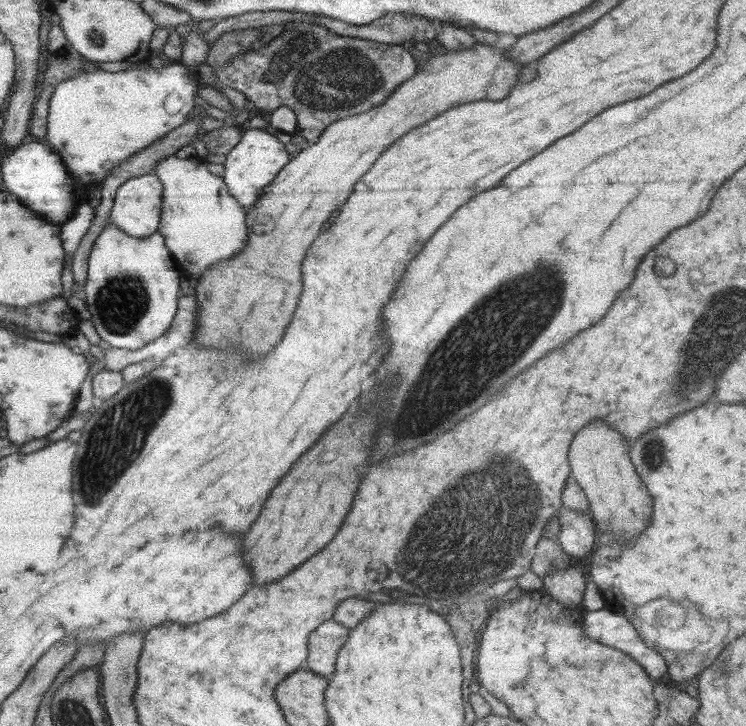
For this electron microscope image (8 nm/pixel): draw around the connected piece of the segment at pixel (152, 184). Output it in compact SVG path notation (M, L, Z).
M150 173L122 183L117 191L110 222L133 238L147 238L160 226L162 183Z

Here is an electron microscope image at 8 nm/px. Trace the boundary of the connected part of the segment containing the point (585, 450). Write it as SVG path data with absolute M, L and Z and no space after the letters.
M592 420L588 422L572 440L570 444L570 468L571 475L585 492L589 502L589 514L599 531L608 531L608 534L618 537L618 539L630 538L634 534L640 534L642 528L646 526L646 516L650 522L652 516L652 498L646 490L646 486L640 482L640 476L634 468L634 464L628 458L628 442L620 432L610 428L604 420Z

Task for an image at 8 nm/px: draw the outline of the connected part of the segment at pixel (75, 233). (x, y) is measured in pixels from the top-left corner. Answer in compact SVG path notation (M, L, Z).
M82 201L72 218L61 225L60 239L62 240L65 258L68 262L76 253L82 238L88 231L88 227L92 225L94 216L95 209L87 201Z

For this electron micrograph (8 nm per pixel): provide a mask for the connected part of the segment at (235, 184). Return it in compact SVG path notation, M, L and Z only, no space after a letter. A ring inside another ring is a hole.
M252 128L242 134L240 142L226 155L223 180L230 194L244 206L254 206L258 198L264 194L264 186L269 186L282 166L290 160L284 143L264 129Z

